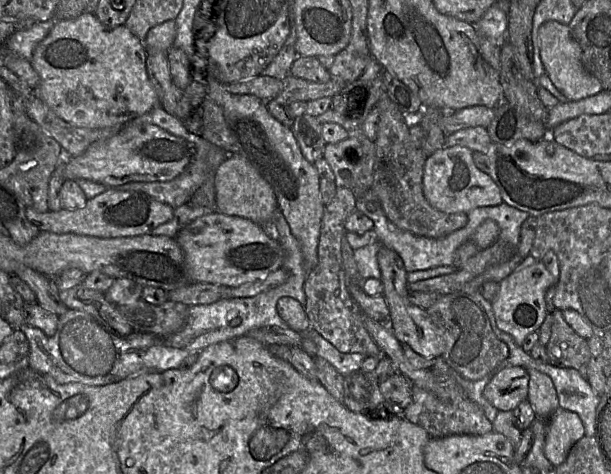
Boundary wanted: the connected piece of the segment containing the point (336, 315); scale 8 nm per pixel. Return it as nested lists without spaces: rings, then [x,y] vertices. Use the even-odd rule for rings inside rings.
[[[339,188],[333,200],[325,207],[318,244],[318,264],[307,275],[304,292],[305,312],[310,326],[342,353],[360,353],[368,357],[386,356],[372,339],[363,321],[363,313],[349,292],[349,281],[342,266],[342,240],[346,234],[345,222],[356,210],[357,195],[348,188]]]

